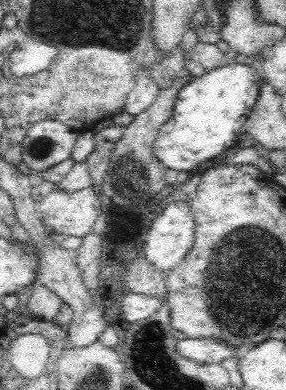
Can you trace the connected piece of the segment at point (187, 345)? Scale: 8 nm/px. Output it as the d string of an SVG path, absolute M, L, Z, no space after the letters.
M181 338L174 342L172 348L183 360L201 366L219 364L233 355L230 348L224 348L222 344L214 344L212 340Z

